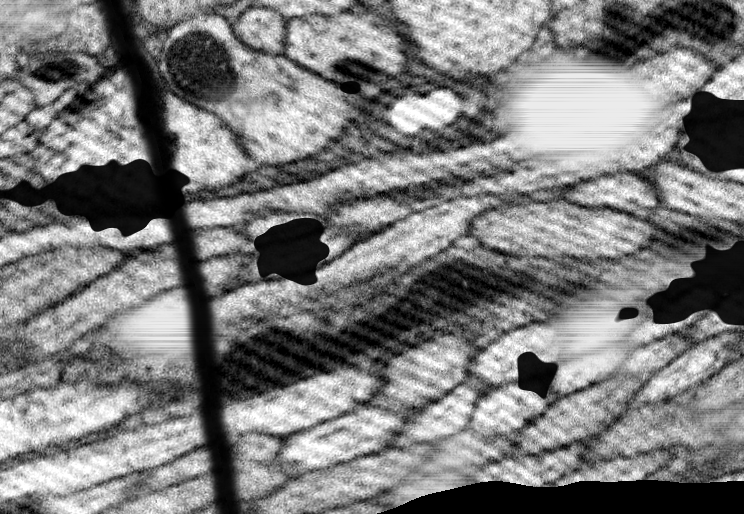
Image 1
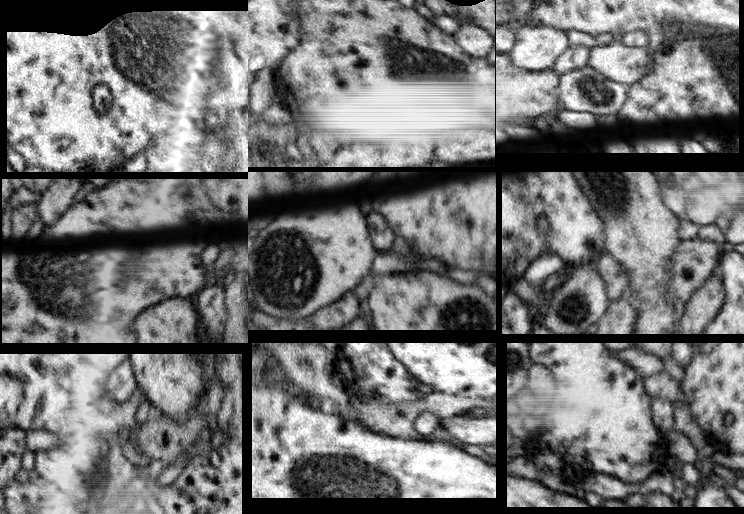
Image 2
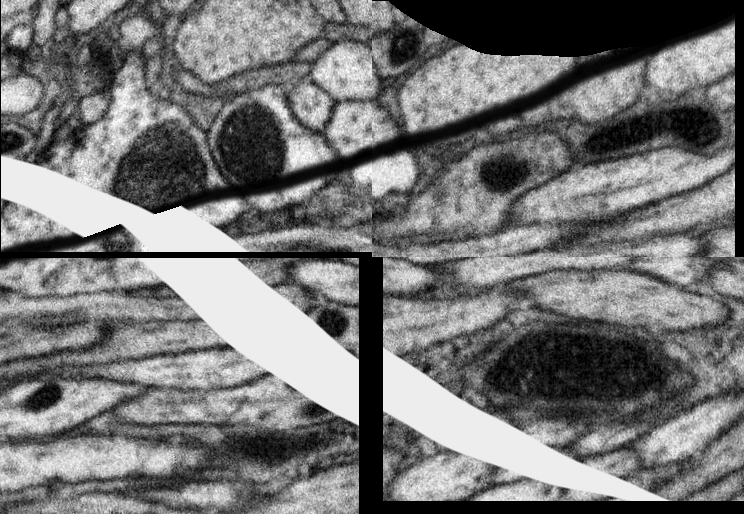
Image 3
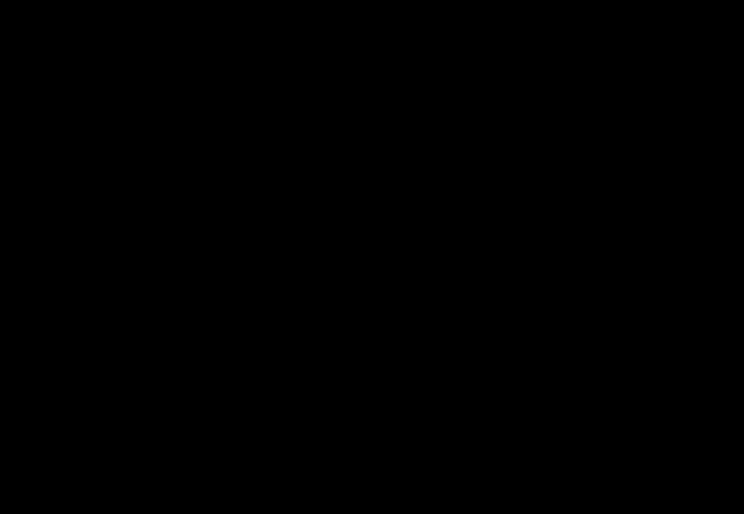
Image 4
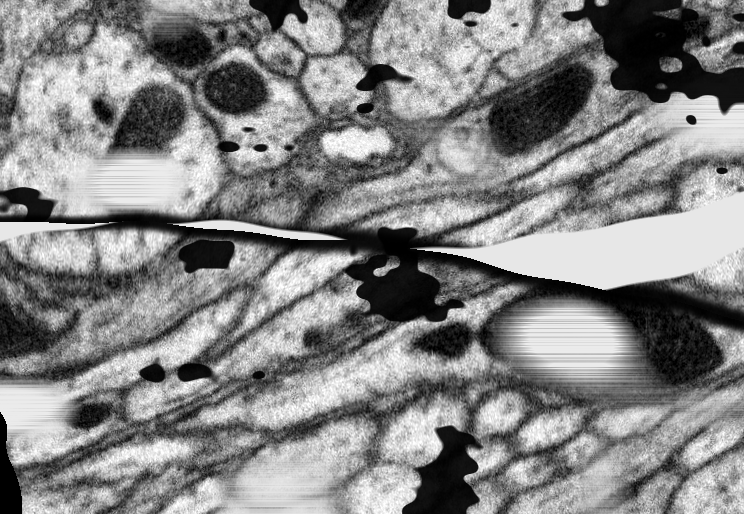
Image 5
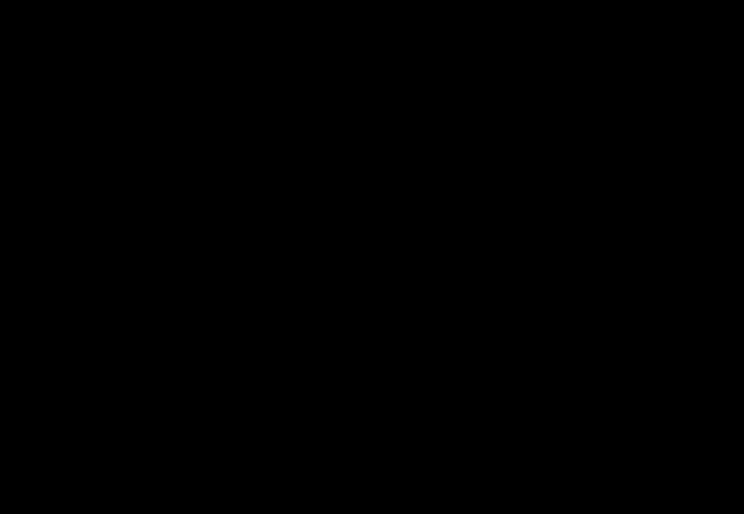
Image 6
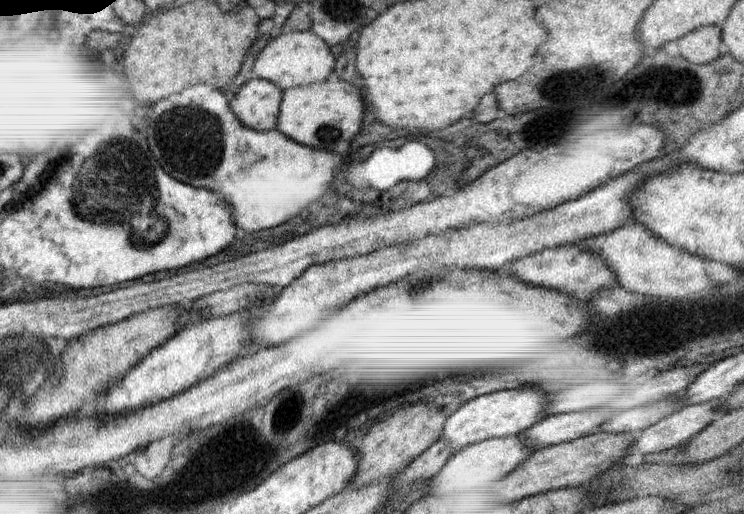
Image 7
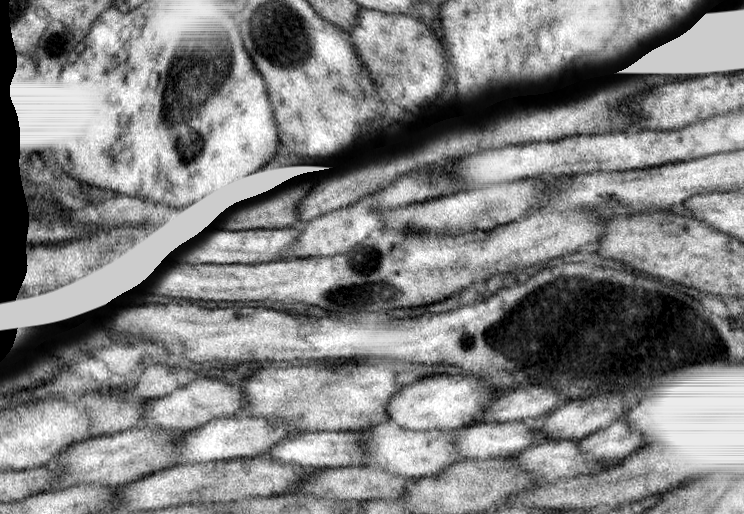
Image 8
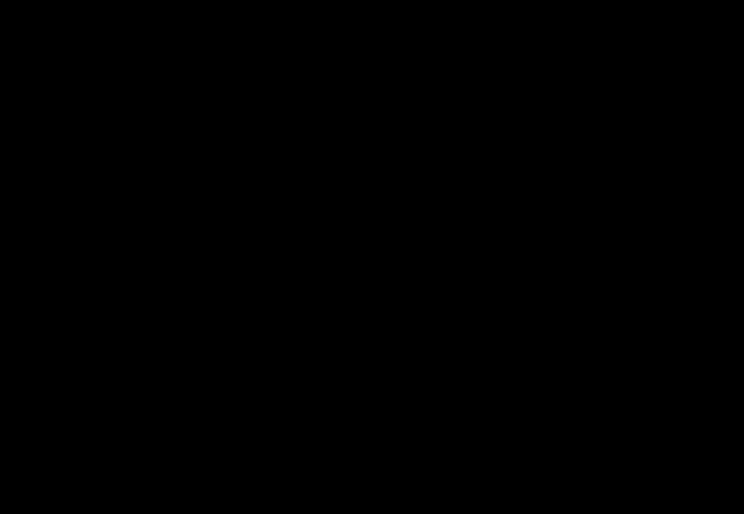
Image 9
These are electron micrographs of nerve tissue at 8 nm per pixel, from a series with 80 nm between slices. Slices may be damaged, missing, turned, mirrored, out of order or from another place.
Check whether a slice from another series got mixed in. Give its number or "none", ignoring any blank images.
2

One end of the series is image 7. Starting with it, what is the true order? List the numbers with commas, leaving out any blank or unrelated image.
7, 1, 3, 8, 5

